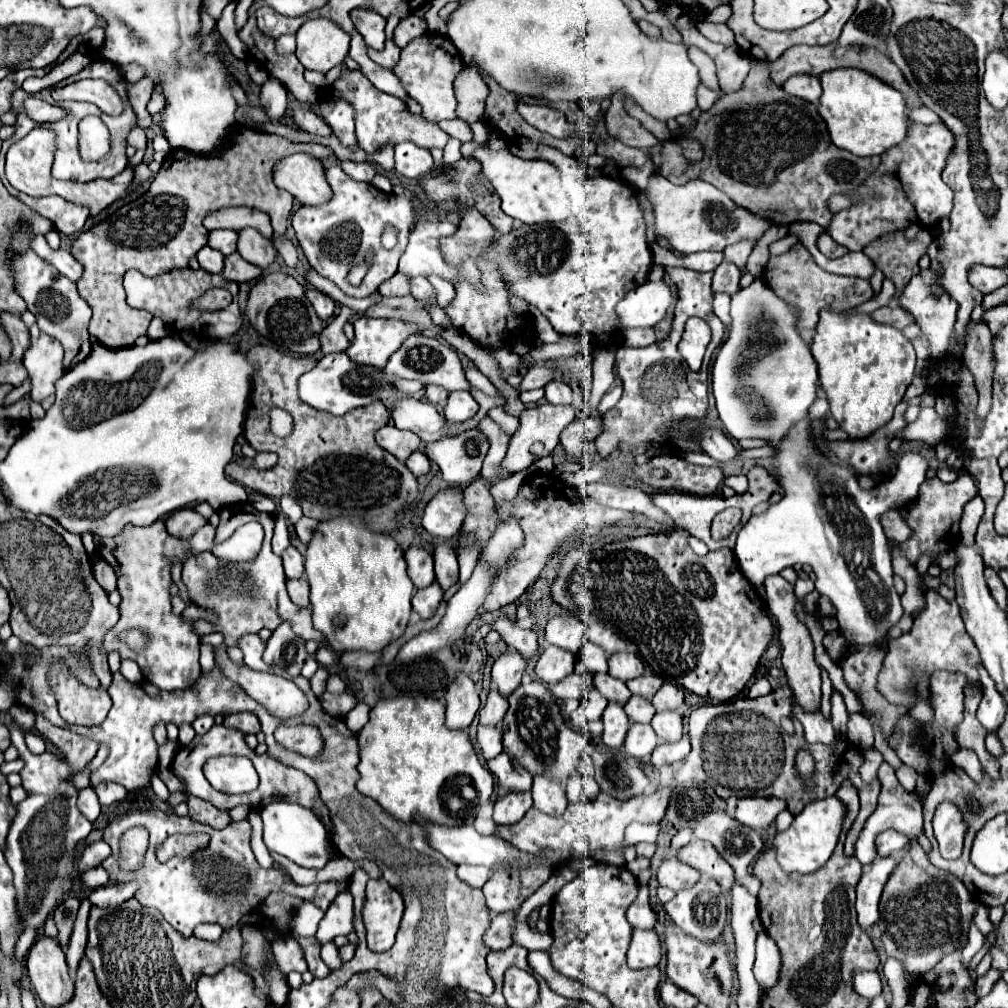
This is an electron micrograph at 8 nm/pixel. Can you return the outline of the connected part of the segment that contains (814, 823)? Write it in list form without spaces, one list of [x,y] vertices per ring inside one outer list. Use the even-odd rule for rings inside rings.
[[[836,797],[808,803],[804,807],[804,811],[798,817],[794,817],[792,825],[786,831],[776,833],[776,837],[774,837],[772,847],[776,851],[776,861],[780,863],[780,867],[786,873],[794,873],[794,871],[796,873],[814,873],[814,871],[818,871],[830,859],[830,855],[838,843],[844,813],[846,813],[846,809]]]

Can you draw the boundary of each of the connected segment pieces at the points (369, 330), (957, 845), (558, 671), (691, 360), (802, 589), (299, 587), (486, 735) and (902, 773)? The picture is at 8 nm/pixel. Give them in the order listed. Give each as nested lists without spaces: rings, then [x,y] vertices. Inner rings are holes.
[[[356,319],[356,337],[346,349],[348,357],[362,365],[374,365],[382,369],[388,357],[400,349],[400,345],[414,333],[416,323],[404,323],[402,319]]]
[[[950,801],[940,803],[932,824],[940,855],[944,859],[958,859],[962,855],[964,837],[968,831],[968,823],[964,821],[958,805]]]
[[[548,645],[542,651],[542,655],[538,657],[534,671],[542,683],[554,685],[560,679],[564,679],[566,675],[570,675],[574,671],[574,665],[576,665],[576,657],[570,651]]]
[[[692,317],[686,322],[684,333],[678,344],[678,350],[694,371],[701,368],[710,340],[711,329],[704,320]]]
[[[798,577],[794,589],[796,589],[796,597],[798,597],[798,601],[804,603],[804,597],[806,597],[810,591],[814,591],[814,583],[812,583],[810,579],[800,579],[800,577]]]
[[[300,577],[300,579],[290,579],[288,581],[288,593],[290,593],[290,599],[298,605],[298,607],[308,607],[308,595],[310,595],[310,587],[308,587],[308,581],[306,577]]]
[[[478,725],[478,743],[484,759],[492,759],[502,753],[502,731],[500,727]]]
[[[902,765],[902,767],[896,771],[896,775],[898,775],[898,781],[900,781],[908,791],[914,791],[916,779],[918,779],[916,771],[912,771],[912,769],[908,769],[906,765]]]

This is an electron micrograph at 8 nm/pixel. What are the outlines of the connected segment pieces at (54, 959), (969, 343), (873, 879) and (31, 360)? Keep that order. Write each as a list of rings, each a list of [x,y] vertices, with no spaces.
[[[40,935],[26,957],[28,977],[40,1001],[50,1007],[60,1007],[72,999],[75,991],[66,957],[56,937]]]
[[[984,319],[970,321],[966,333],[966,347],[964,347],[964,361],[972,375],[976,377],[976,385],[980,391],[980,403],[976,413],[980,419],[990,409],[990,387],[992,387],[992,333]]]
[[[876,857],[874,863],[870,865],[870,871],[866,871],[856,887],[856,913],[858,913],[858,923],[864,931],[868,931],[878,919],[878,901],[882,895],[882,887],[896,867],[896,861],[892,857]]]
[[[44,333],[26,349],[24,367],[32,379],[30,397],[33,401],[42,403],[54,395],[54,383],[64,375],[62,355],[62,345]]]

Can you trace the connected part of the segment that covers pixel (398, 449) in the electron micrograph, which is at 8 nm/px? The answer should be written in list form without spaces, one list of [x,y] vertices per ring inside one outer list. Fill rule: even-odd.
[[[392,423],[382,427],[378,433],[376,433],[376,443],[386,449],[388,453],[392,453],[398,461],[406,461],[410,453],[414,453],[420,445],[420,439],[410,433],[410,431],[402,431],[402,429],[396,429]]]

